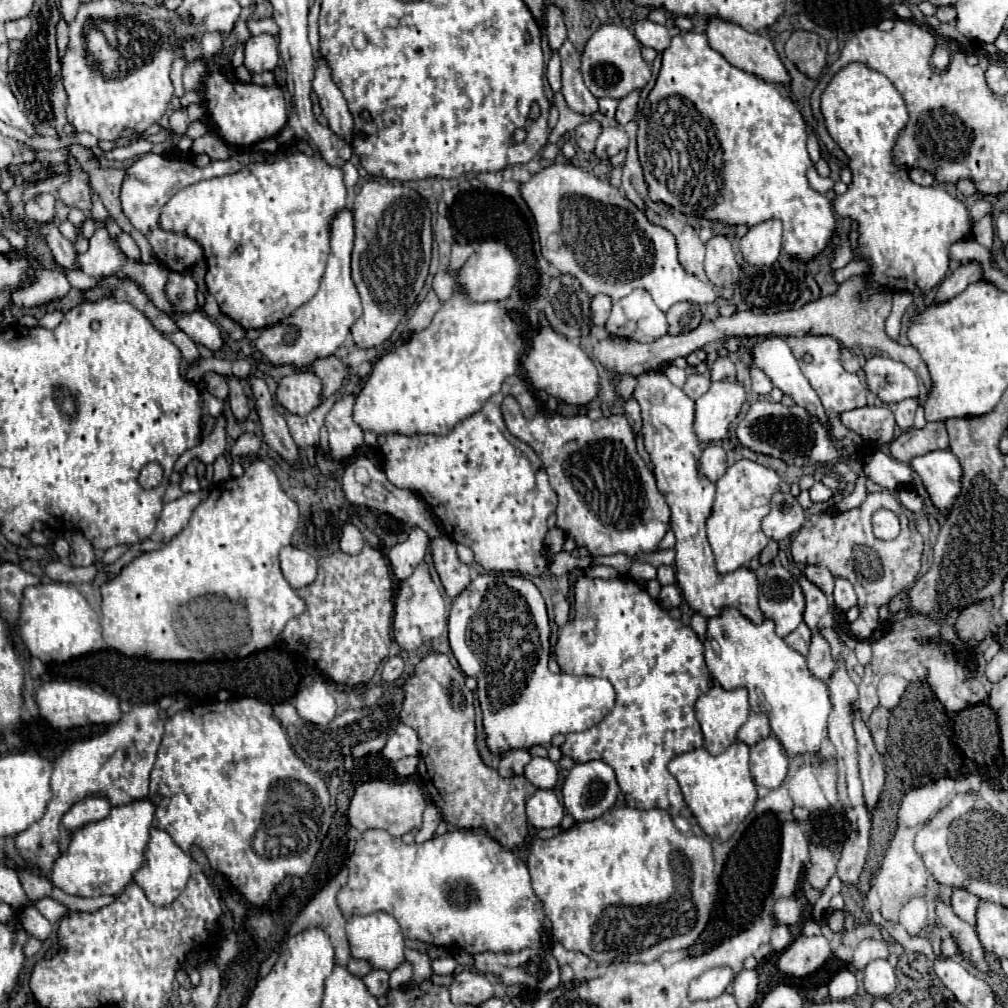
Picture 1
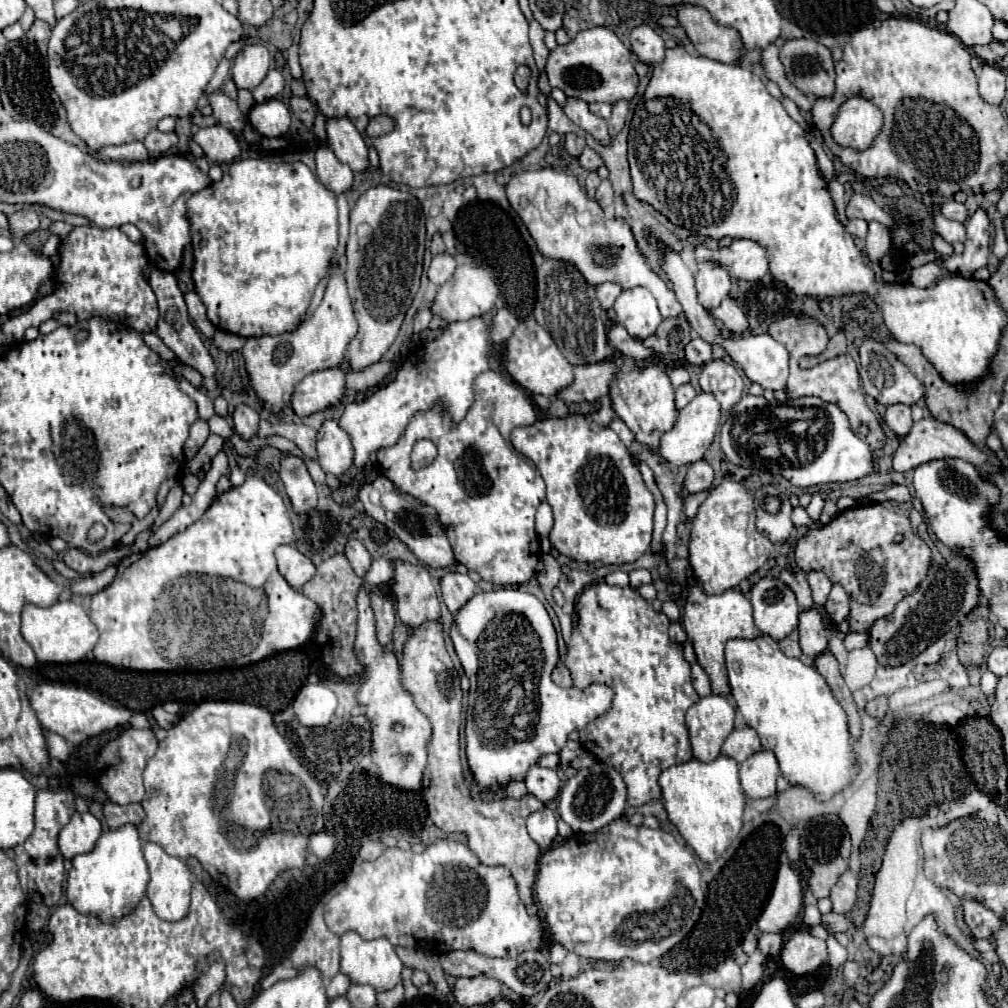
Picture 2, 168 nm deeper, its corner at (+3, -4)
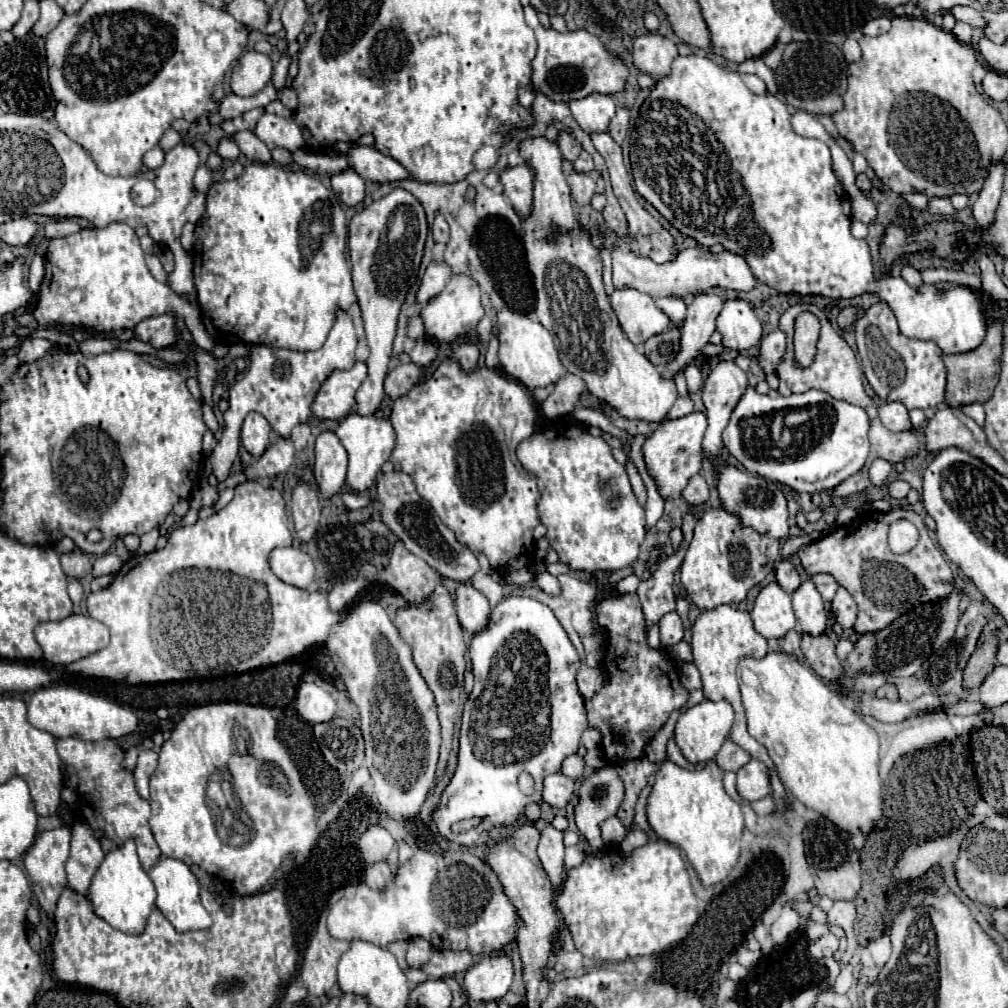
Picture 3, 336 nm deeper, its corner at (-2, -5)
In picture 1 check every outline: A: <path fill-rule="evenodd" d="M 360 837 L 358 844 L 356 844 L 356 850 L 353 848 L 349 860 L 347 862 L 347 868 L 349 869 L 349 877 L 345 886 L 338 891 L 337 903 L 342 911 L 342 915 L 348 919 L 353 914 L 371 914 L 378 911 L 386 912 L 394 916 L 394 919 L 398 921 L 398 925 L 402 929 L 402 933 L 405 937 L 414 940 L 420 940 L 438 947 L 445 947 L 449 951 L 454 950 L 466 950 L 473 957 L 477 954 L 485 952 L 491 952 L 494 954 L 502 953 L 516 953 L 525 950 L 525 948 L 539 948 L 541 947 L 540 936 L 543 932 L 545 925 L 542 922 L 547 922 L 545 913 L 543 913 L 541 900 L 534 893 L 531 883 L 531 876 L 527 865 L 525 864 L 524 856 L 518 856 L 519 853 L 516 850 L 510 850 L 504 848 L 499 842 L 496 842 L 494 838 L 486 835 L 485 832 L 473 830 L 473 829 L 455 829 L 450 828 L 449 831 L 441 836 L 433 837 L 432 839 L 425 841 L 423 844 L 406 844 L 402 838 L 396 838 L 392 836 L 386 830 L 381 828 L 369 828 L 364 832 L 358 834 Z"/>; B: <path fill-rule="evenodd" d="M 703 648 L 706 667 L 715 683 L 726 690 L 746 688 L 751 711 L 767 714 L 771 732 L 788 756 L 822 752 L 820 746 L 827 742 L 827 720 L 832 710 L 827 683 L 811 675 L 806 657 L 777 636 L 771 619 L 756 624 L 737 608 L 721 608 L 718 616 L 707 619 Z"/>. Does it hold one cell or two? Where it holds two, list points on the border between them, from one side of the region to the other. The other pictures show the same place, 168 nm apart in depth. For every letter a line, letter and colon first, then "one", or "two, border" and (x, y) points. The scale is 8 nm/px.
A: one
B: one

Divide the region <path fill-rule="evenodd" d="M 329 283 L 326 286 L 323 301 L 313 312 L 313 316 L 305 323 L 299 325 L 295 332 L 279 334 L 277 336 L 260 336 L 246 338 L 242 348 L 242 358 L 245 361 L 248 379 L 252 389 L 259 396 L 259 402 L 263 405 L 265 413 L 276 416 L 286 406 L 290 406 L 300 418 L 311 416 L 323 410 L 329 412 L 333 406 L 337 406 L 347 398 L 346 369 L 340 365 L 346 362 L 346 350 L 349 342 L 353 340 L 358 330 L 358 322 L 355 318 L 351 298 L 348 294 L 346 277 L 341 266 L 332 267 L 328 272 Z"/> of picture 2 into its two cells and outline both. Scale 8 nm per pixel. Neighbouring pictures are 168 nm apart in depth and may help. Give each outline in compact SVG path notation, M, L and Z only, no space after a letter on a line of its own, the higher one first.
M332 267L327 277L329 283L323 301L313 312L313 316L305 323L300 323L295 332L246 338L247 342L241 351L244 366L264 412L271 412L269 416L276 416L286 406L290 406L293 391L307 375L346 362L346 350L357 333L358 322L348 294L343 268Z
M326 368L313 372L297 384L293 391L290 407L300 418L323 410L329 412L347 398L346 369Z

